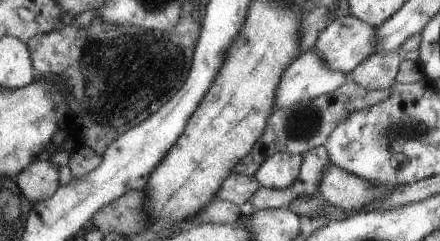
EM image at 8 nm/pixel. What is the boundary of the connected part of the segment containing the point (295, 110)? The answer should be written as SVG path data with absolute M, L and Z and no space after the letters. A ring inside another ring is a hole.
M351 78L331 92L309 99L307 102L299 101L289 107L274 108L267 117L266 125L261 136L253 143L249 152L237 162L230 174L241 173L251 176L259 165L272 154L291 153L302 155L306 150L324 145L329 133L346 119L351 112L373 106L389 96L391 88L373 89L372 91L356 85Z

